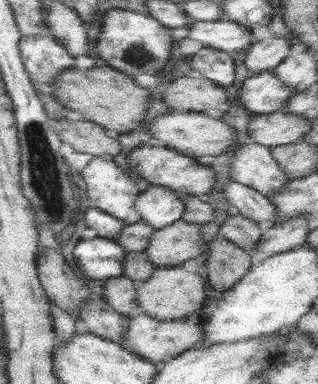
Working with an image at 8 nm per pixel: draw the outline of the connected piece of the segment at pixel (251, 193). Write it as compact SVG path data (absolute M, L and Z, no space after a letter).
M233 181L222 186L221 196L230 206L231 215L243 215L257 224L266 225L274 217L274 204L253 188Z

